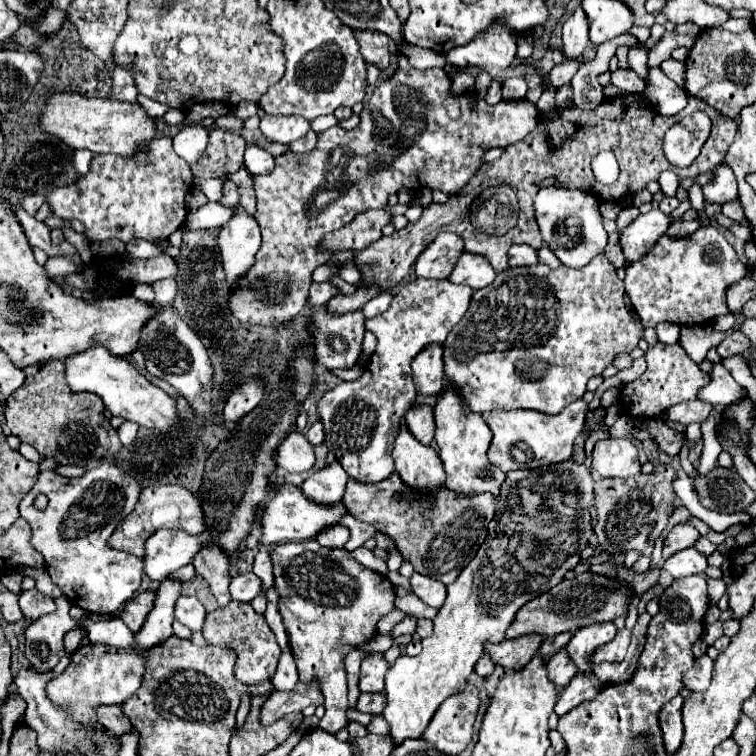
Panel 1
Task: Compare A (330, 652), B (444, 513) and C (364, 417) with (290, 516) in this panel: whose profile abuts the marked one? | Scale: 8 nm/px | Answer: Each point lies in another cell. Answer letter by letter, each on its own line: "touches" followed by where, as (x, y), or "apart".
A: touches (296, 541)
B: touches (345, 506)
C: apart

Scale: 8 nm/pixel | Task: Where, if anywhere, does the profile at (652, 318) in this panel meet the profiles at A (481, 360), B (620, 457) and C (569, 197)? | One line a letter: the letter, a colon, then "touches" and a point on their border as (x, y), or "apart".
A: touches (640, 319)
B: apart
C: apart

